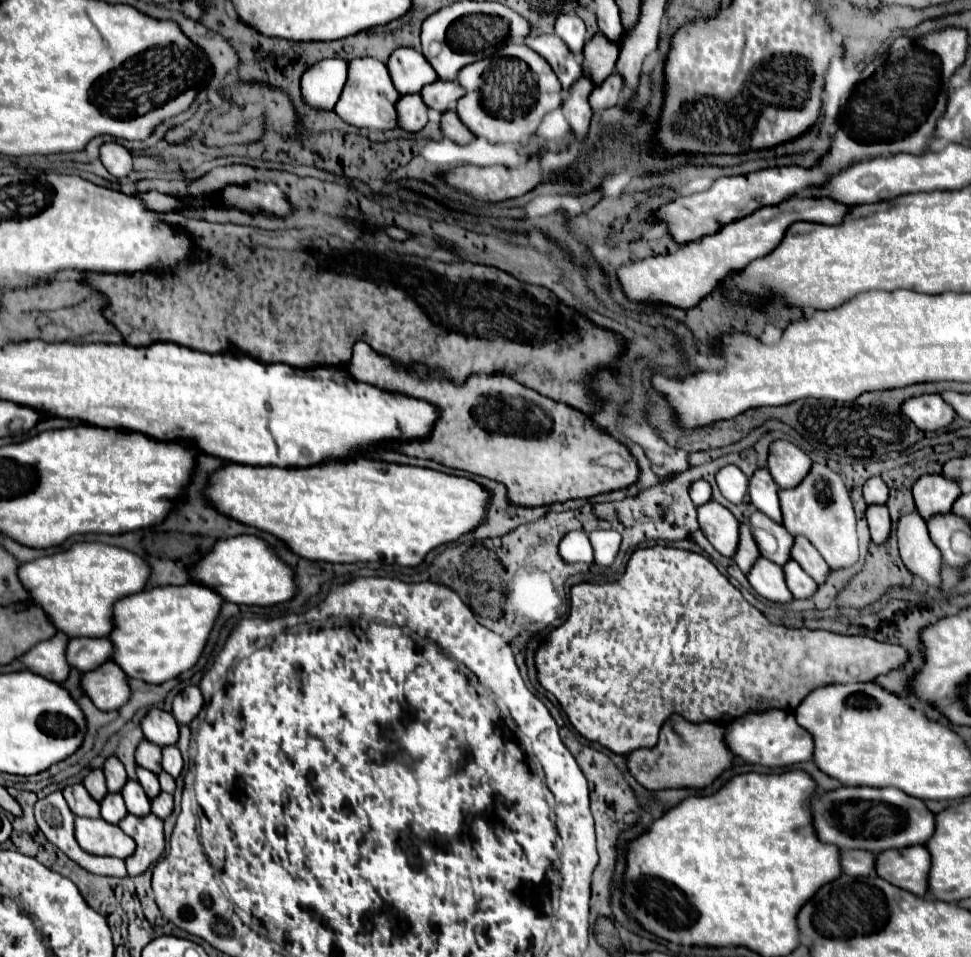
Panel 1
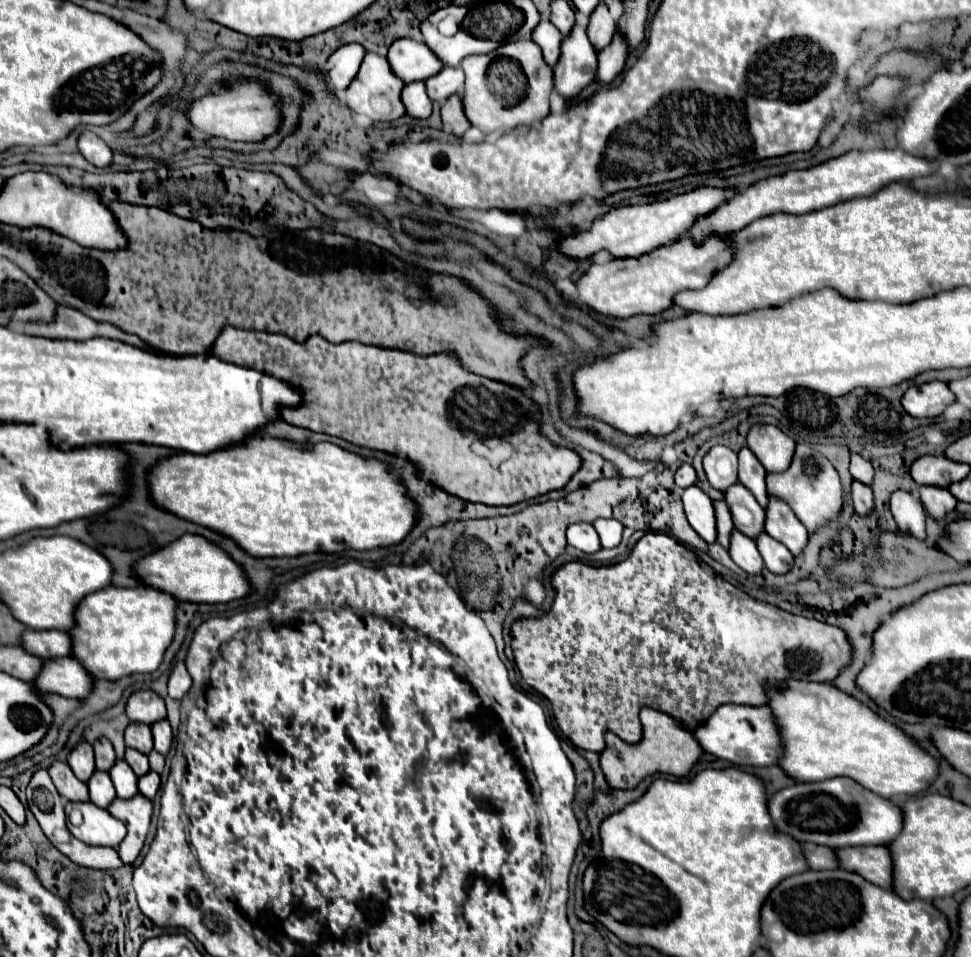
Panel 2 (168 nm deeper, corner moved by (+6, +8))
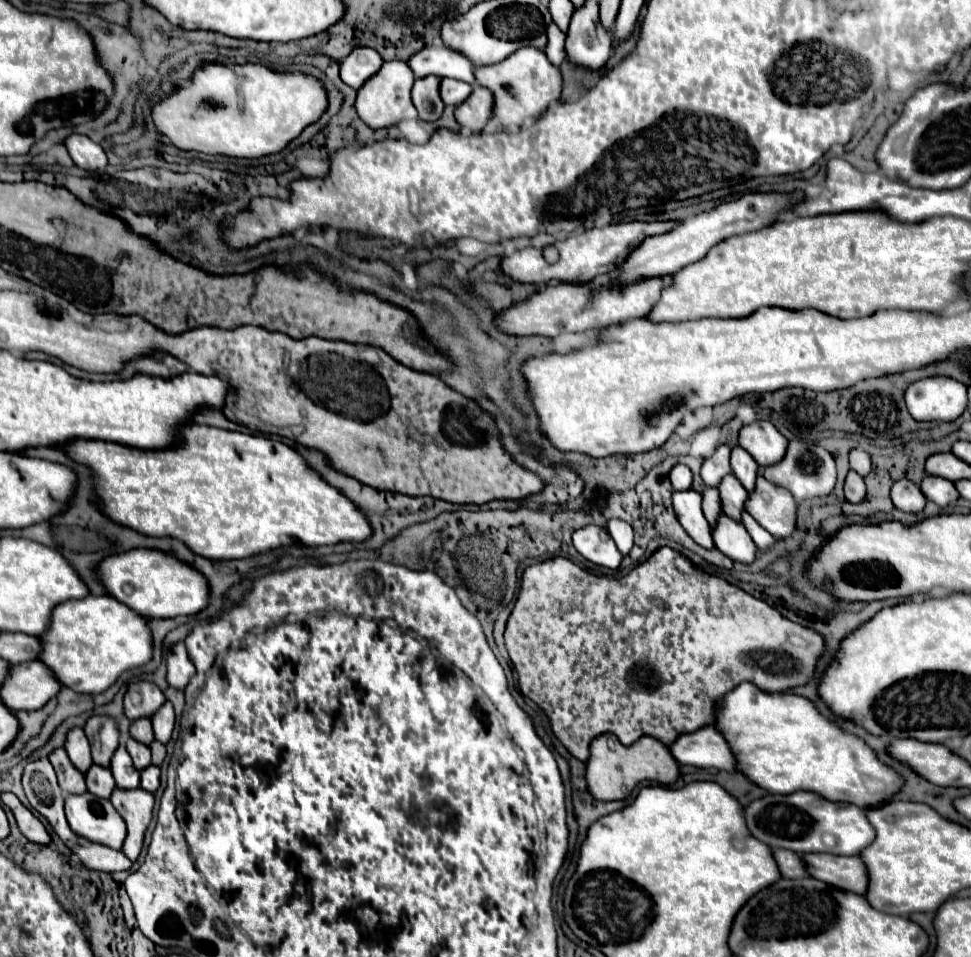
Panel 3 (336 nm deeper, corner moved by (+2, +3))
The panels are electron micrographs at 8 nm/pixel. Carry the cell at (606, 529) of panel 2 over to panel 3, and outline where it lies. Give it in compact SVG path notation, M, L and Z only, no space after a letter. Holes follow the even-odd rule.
M612 519L612 521L608 521L606 531L608 531L610 537L614 539L614 543L616 543L616 547L618 547L618 551L620 551L622 555L626 555L626 553L632 549L634 533L632 533L632 527L630 527L626 521Z

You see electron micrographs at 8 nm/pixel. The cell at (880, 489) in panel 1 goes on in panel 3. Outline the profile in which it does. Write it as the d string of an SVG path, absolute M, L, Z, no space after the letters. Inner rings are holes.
M852 449L850 451L850 467L860 475L866 477L872 471L872 463L870 463L870 455L860 451L860 449Z

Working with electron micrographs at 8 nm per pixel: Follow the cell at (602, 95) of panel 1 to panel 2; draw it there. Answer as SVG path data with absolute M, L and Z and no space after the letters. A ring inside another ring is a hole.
M616 30L612 42L598 54L598 80L602 84L612 82L624 70L626 56L628 56L628 40L624 40L624 34Z

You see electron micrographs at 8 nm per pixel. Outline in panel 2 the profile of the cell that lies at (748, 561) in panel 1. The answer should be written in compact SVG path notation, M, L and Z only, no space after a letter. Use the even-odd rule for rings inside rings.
M714 500L714 512L716 512L716 530L718 530L718 542L728 548L730 544L730 532L734 528L732 516L728 506L722 500Z

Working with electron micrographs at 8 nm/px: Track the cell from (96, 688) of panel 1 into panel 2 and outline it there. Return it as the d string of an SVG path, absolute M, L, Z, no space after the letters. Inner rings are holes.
M70 656L50 658L40 668L40 678L32 680L40 694L60 694L66 698L88 696L94 678L82 668L82 664Z

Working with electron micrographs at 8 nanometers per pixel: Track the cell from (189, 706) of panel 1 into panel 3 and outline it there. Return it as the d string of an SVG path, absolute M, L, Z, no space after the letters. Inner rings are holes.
M176 643L168 655L168 683L174 689L184 689L194 677L194 673L196 669L188 659L186 647L182 643Z

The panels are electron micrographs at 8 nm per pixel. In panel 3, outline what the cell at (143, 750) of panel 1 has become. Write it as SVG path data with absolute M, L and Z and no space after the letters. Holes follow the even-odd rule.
M150 719L134 721L134 723L130 725L130 735L132 735L132 739L136 739L136 741L142 743L142 745L150 745L150 743L154 741L154 731L152 731Z

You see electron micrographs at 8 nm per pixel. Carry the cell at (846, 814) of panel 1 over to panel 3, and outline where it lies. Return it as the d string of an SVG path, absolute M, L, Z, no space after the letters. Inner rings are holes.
M796 791L790 795L766 795L746 807L746 823L750 833L772 849L792 849L796 853L862 853L876 837L866 809L850 803L834 803L818 793Z

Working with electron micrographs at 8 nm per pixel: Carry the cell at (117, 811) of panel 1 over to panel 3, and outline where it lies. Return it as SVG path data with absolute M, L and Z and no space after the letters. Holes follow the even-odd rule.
M92 765L92 769L88 769L88 773L86 773L86 785L88 785L88 791L92 795L102 797L102 799L110 799L112 791L116 789L114 777L112 777L110 769L104 769L100 765Z

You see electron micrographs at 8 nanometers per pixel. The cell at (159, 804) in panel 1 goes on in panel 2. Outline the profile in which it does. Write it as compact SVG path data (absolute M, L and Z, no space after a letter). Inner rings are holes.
M150 770L148 774L144 774L144 776L138 778L138 790L146 798L154 798L154 794L158 792L158 788L160 788L160 776L156 772Z

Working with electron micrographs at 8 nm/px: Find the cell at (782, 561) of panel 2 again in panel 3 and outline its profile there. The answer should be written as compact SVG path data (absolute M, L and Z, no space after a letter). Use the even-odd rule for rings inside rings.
M750 515L748 517L744 517L744 527L746 527L746 531L750 533L750 537L752 537L752 541L756 543L756 547L760 549L760 551L768 551L768 549L772 549L774 547L774 543L776 543L776 539L766 531L766 529L762 529Z

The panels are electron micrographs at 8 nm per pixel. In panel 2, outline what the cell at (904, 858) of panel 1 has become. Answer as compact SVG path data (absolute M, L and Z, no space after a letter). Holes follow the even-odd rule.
M860 846L860 848L836 848L836 860L840 868L864 876L864 880L880 886L892 886L892 858L886 846Z

